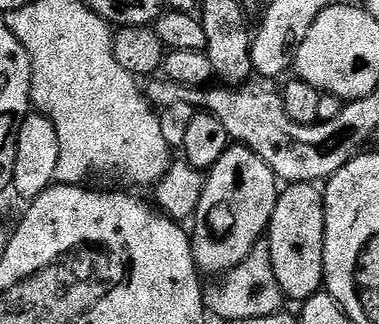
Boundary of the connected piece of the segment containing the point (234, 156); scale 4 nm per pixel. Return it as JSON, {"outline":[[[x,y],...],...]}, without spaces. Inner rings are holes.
{"outline":[[[236,143],[227,147],[206,173],[201,202],[193,217],[195,232],[193,228],[191,249],[200,273],[226,274],[250,255],[270,229],[280,191],[273,170],[253,150]]]}

